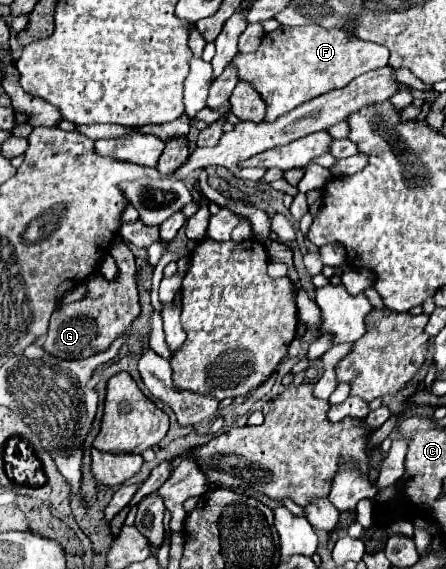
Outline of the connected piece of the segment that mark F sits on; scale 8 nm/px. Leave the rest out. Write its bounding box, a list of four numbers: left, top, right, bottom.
[233,24,389,122]

